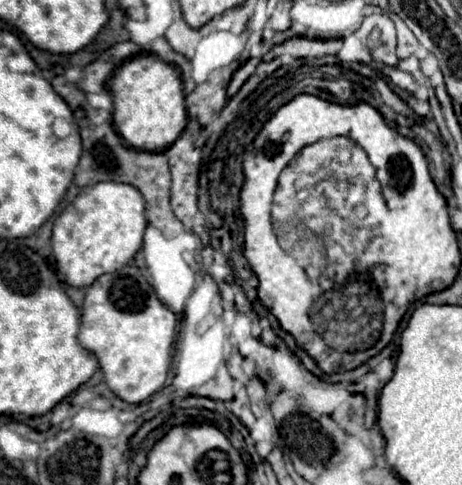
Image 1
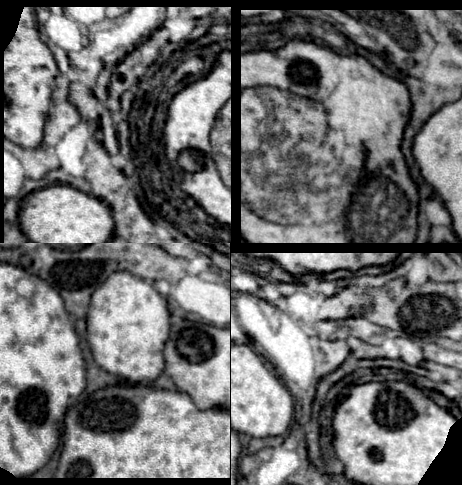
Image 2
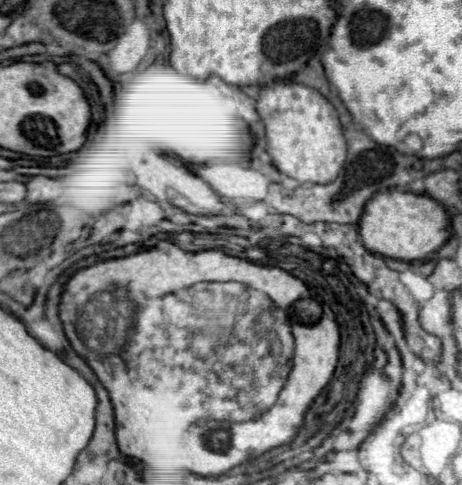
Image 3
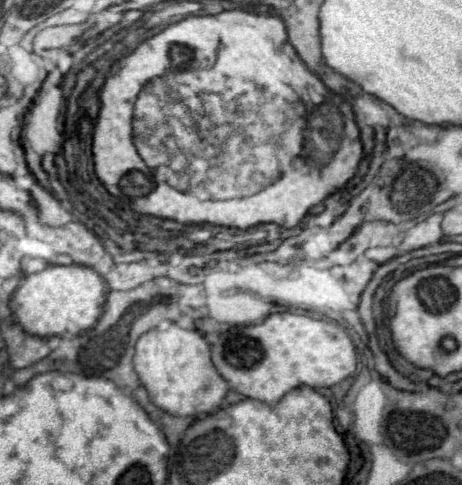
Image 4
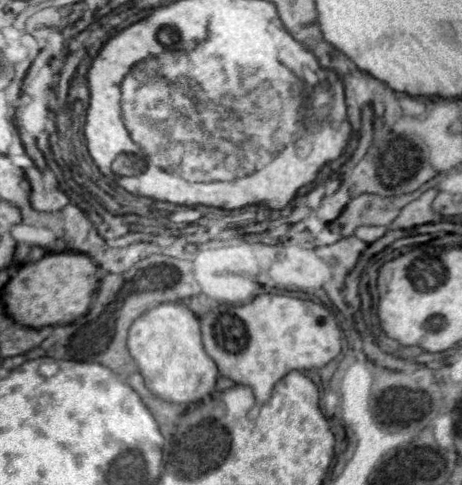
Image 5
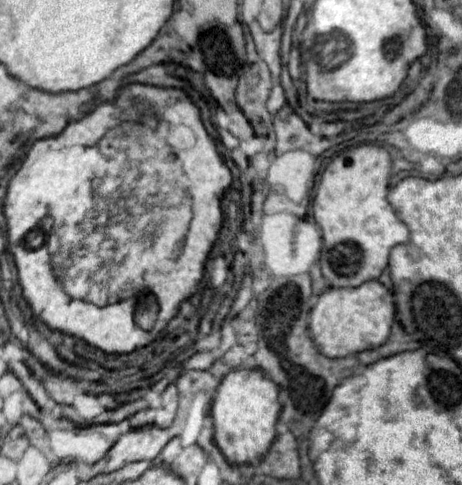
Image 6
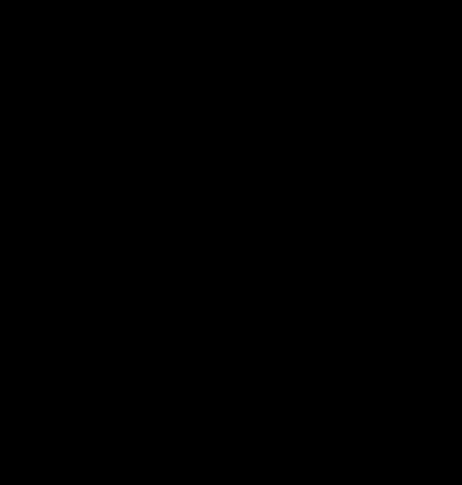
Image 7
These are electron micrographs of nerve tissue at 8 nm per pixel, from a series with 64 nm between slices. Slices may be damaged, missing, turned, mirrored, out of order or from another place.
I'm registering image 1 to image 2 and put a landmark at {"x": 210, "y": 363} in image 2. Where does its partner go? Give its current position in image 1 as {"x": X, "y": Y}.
{"x": 124, "y": 313}

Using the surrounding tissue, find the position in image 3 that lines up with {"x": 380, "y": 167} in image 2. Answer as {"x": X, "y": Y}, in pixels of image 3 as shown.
{"x": 121, "y": 366}

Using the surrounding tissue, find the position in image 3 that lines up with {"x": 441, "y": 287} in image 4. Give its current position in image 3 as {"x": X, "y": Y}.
{"x": 37, "y": 138}

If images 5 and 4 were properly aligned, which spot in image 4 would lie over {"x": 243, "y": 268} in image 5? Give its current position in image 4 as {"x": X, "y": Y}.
{"x": 254, "y": 287}

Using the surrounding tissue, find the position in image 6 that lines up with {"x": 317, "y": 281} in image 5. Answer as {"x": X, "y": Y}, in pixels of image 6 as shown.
{"x": 311, "y": 158}

